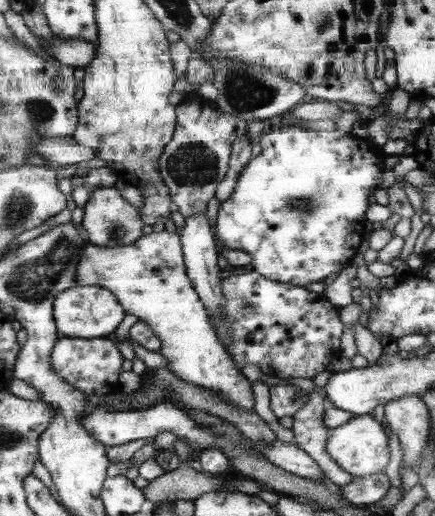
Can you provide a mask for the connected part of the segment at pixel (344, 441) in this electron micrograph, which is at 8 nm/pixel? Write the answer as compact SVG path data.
M355 415L345 424L330 429L325 448L327 454L337 461L345 469L345 472L359 478L383 472L391 460L385 428L371 415Z

